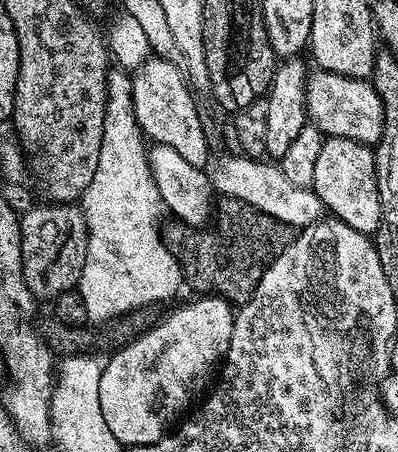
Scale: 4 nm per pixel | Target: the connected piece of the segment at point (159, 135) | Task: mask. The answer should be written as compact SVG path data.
M150 55L136 69L131 77L135 119L142 134L150 142L166 144L187 159L187 163L201 167L210 160L209 141L205 138L205 125L201 122L201 113L193 102L194 90L186 74L177 68L172 61Z

